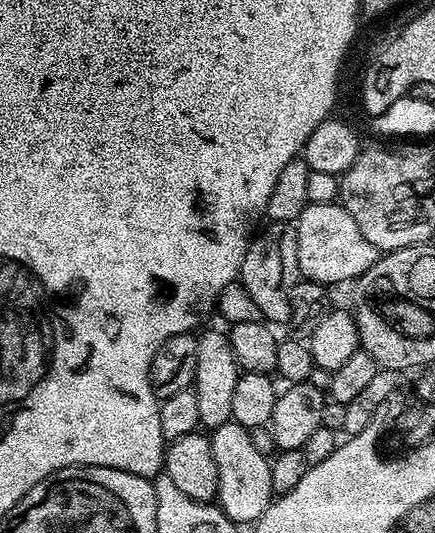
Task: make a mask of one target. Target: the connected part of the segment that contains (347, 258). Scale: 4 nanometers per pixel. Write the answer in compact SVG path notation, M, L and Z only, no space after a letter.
M308 204L295 224L297 234L297 262L299 274L304 280L314 280L316 284L332 286L354 282L365 274L379 259L379 249L361 234L361 226L353 222L353 218L343 208L343 205Z

